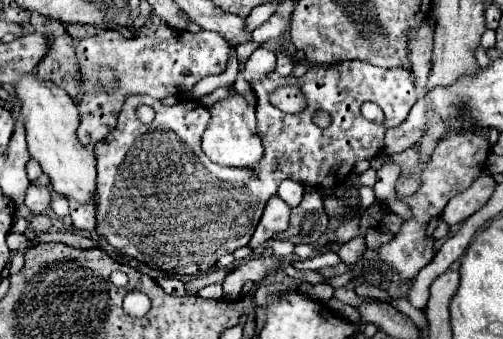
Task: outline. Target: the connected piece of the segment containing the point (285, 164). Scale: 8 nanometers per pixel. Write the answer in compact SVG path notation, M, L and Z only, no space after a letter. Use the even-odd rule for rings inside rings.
M360 60L330 64L330 66L312 66L302 78L296 76L280 76L276 72L268 72L252 80L252 90L256 96L256 118L258 136L264 144L264 156L252 168L222 168L214 164L200 148L202 134L208 126L210 112L198 100L184 100L174 106L164 106L160 100L150 96L128 96L124 108L118 116L116 128L94 146L96 162L98 162L98 208L96 208L96 232L108 240L110 246L128 254L148 266L170 274L170 276L198 276L208 272L216 260L224 254L232 254L236 248L242 248L250 242L262 214L266 202L276 194L276 188L282 180L290 178L306 186L342 186L354 164L360 160L372 160L382 154L384 134L388 128L402 124L410 112L410 108L418 100L418 92L410 78L410 70L394 68L384 70ZM294 84L302 90L308 100L308 108L300 114L284 114L268 102L268 94L276 86ZM364 102L376 102L384 110L384 122L368 122L360 114L360 106ZM148 104L156 110L156 118L150 124L142 124L136 118L136 108ZM316 112L328 112L332 116L332 124L328 128L318 128L314 124Z

